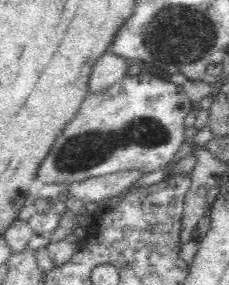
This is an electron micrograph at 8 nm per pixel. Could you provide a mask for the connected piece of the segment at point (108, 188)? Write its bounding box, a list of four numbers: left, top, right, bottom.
[67,171,143,208]

